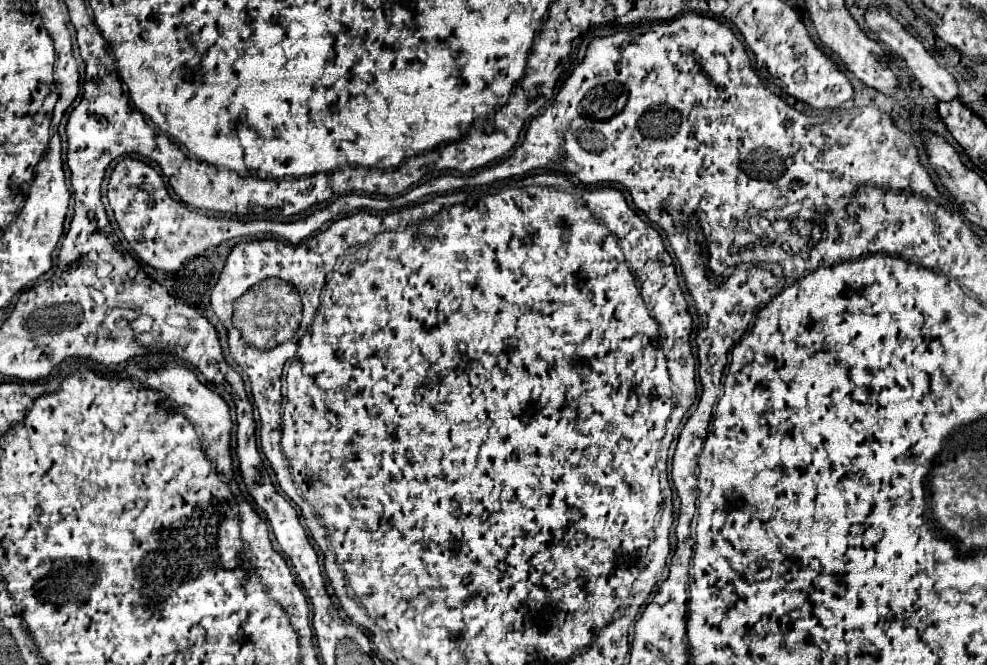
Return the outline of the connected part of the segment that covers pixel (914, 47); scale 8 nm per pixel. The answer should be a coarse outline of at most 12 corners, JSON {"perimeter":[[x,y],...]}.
{"perimeter":[[884,7],[868,29],[906,61],[938,101],[960,95],[954,77]]}

